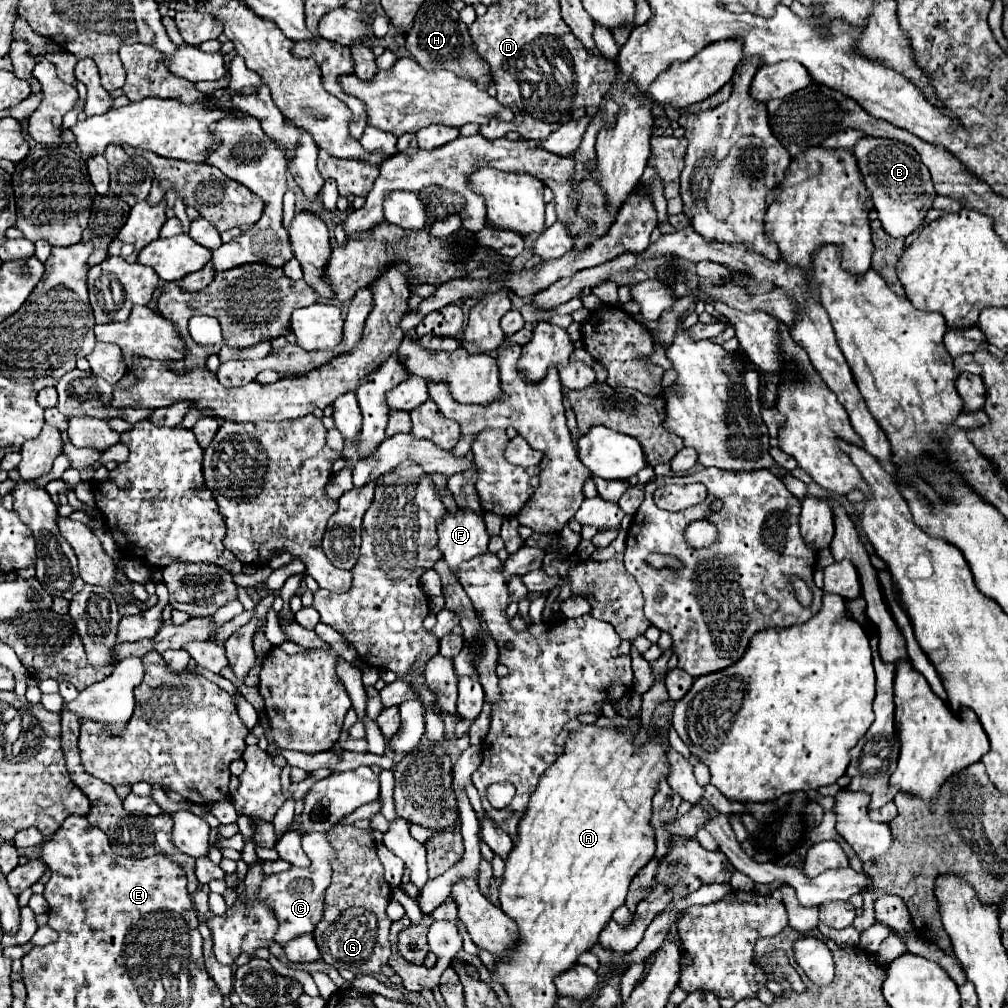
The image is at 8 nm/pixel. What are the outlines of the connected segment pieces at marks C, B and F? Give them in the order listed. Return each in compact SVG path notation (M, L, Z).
M308 833L302 837L302 849L304 853L310 857L312 865L308 869L298 869L298 867L290 867L288 871L282 871L278 875L268 875L262 883L262 891L260 897L270 903L270 907L274 909L280 927L274 935L274 941L280 943L282 947L302 935L302 933L312 933L318 925L318 921L322 919L324 913L324 893L326 887L330 885L330 877L332 877L332 865L336 861L336 853L334 847L330 845L326 833Z
M862 137L852 147L852 153L858 161L866 189L878 213L878 219L884 231L892 237L910 235L926 217L926 211L932 207L936 191L930 181L930 171L922 165L920 155L906 143L880 137Z
M458 511L438 523L438 549L452 577L458 575L464 561L488 551L488 539L482 517L472 511Z

